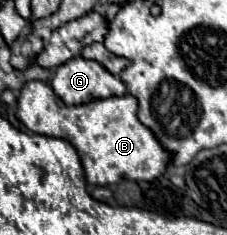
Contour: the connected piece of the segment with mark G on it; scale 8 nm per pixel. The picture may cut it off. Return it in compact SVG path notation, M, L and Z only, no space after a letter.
M83 56L61 64L53 74L51 88L67 106L127 94L125 84L117 76Z

